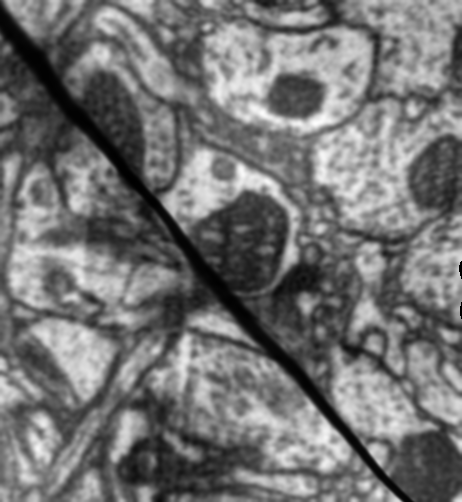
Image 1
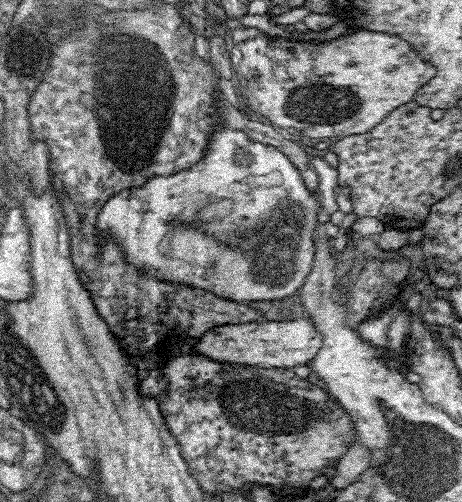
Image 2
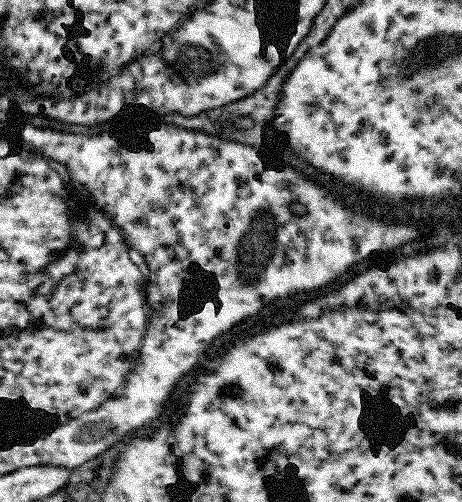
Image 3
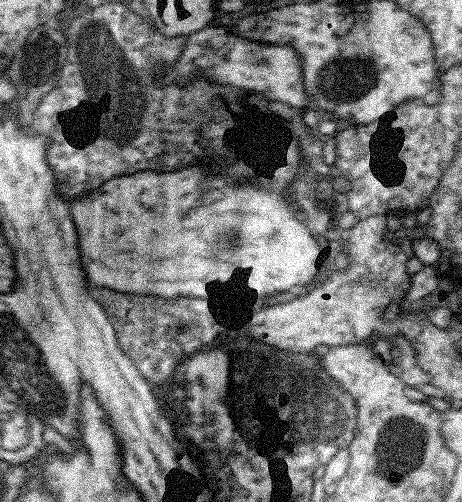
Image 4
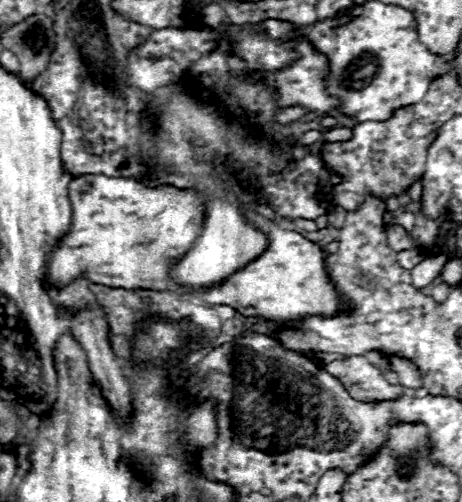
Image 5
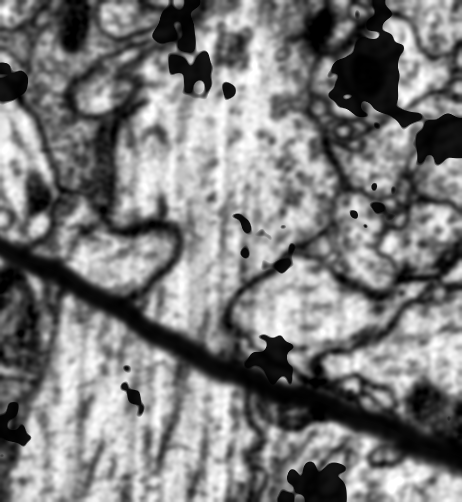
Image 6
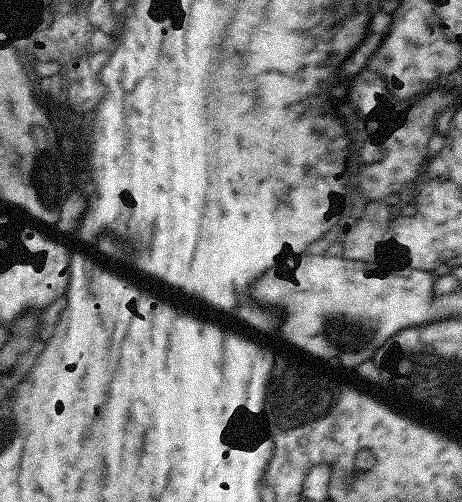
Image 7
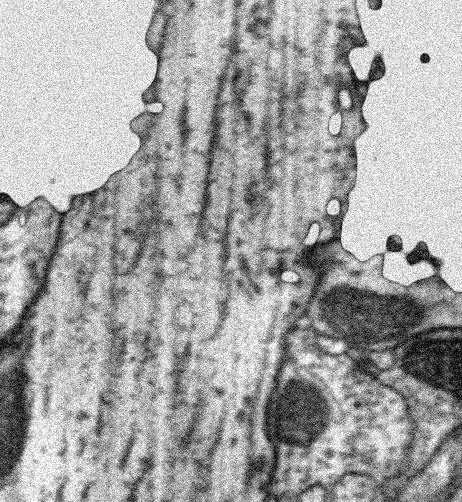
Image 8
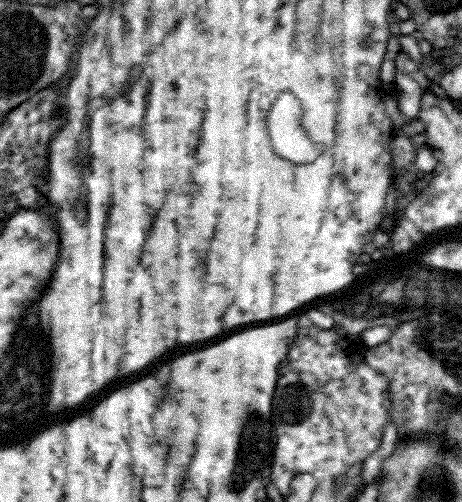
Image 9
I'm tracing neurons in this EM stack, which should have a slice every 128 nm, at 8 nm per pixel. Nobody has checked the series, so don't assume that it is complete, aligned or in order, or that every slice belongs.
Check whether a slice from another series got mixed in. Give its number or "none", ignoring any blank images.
3

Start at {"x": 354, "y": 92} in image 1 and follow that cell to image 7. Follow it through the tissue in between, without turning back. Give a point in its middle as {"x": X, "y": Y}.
{"x": 414, "y": 51}

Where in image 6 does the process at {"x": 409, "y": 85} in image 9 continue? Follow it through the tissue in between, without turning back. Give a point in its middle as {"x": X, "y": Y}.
{"x": 325, "y": 83}

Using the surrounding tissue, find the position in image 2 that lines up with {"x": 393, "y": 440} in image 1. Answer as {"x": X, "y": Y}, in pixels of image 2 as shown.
{"x": 393, "y": 432}

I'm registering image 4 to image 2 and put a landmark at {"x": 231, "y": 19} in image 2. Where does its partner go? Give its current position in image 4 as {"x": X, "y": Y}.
{"x": 223, "y": 6}

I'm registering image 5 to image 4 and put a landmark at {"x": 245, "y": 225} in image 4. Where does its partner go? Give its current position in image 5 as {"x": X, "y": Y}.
{"x": 237, "y": 229}

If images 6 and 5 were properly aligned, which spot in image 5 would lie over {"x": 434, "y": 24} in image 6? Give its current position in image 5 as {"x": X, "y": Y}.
{"x": 437, "y": 15}

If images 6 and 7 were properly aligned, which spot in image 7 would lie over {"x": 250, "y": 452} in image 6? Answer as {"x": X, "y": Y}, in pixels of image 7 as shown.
{"x": 251, "y": 469}

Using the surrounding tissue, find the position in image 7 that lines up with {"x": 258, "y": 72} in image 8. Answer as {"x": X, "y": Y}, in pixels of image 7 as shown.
{"x": 234, "y": 84}

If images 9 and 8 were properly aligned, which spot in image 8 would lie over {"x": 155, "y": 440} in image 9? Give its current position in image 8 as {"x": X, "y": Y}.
{"x": 160, "y": 451}

